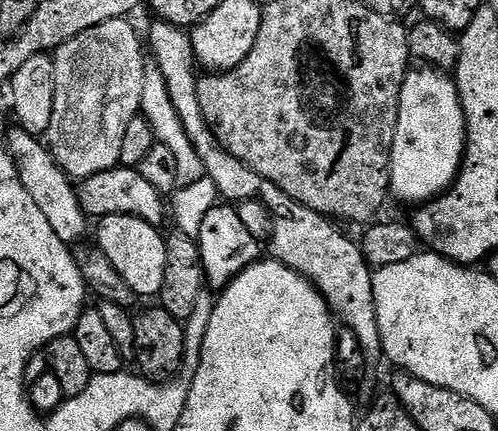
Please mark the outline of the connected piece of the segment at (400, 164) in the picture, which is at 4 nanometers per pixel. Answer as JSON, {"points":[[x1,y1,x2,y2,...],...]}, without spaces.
{"points":[[415,67,407,74,401,87,397,131,393,135,391,152,390,196,399,201,408,201,411,207,435,200,455,184,463,167,463,152,467,149,467,120,461,107,459,92,454,80,446,72,434,67]]}

